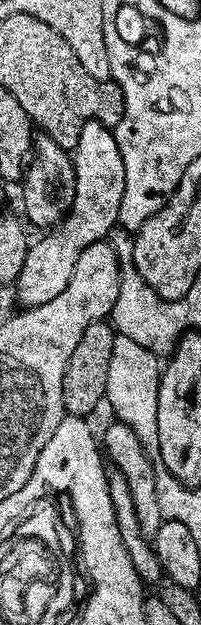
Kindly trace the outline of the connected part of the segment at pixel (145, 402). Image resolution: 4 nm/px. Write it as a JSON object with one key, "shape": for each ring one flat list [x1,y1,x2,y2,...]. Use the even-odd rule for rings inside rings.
{"shape":[[121,333,115,336,112,345,111,362,108,363,108,383,105,384,107,406,110,405,115,420,131,427,140,445,147,452,153,452,158,445,156,431,157,400,162,365,159,356,141,347]]}

